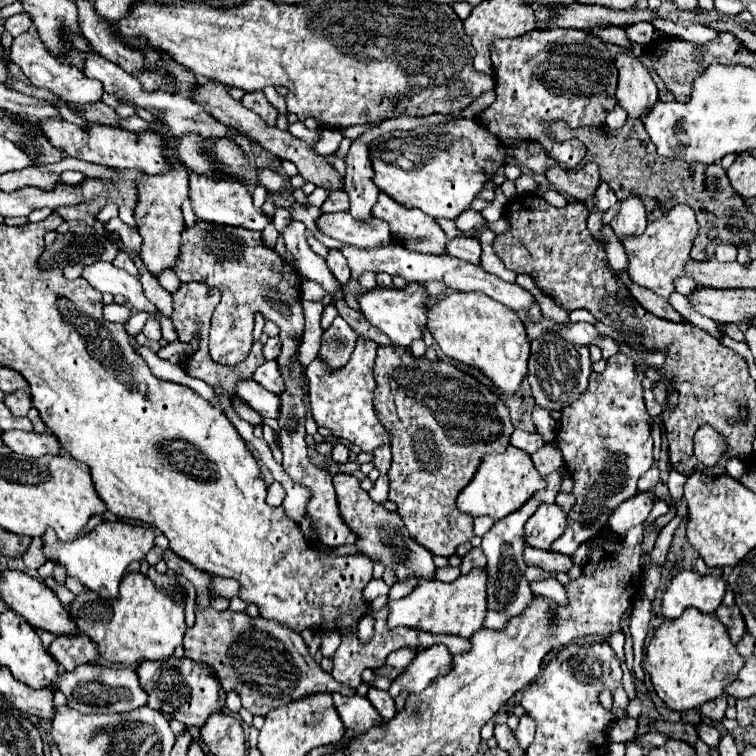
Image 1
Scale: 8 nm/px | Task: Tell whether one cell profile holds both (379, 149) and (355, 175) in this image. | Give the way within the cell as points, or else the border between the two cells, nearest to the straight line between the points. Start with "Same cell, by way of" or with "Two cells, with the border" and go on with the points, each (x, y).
Two cells, with the border (381, 193), (381, 190), (373, 181), (374, 169), (370, 162), (369, 145), (375, 139), (386, 137), (387, 133), (391, 131)

